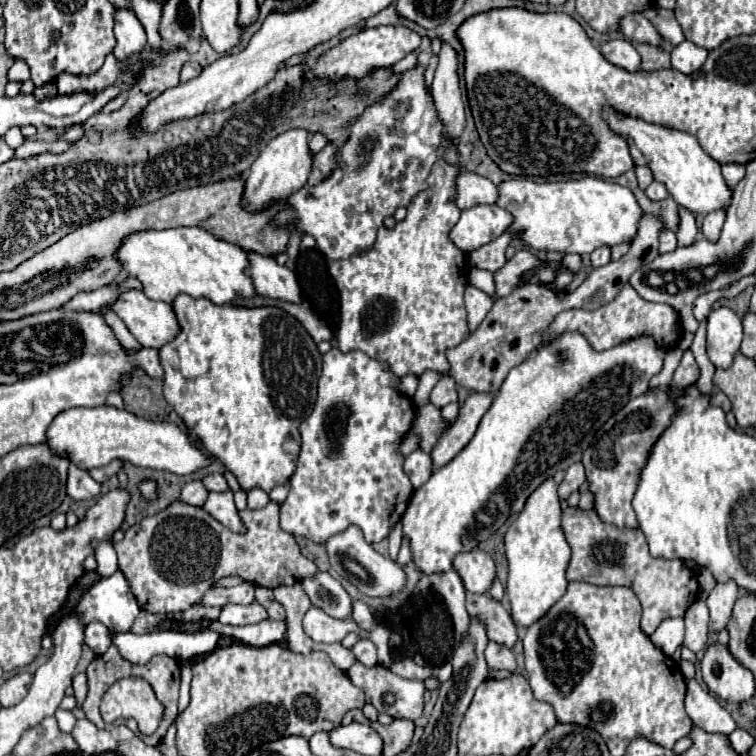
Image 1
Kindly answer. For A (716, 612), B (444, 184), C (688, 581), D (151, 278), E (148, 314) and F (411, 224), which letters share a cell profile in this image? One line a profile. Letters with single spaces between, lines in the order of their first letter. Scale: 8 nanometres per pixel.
A
B F
C
D
E

